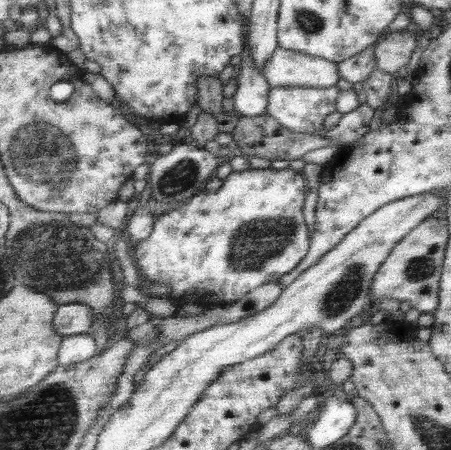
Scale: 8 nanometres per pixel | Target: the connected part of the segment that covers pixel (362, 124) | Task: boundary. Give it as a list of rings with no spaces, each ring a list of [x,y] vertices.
[[[366,103],[350,113],[342,114],[336,126],[324,131],[324,137],[339,141],[341,145],[355,144],[358,138],[369,132],[369,121],[373,118],[374,108]]]

